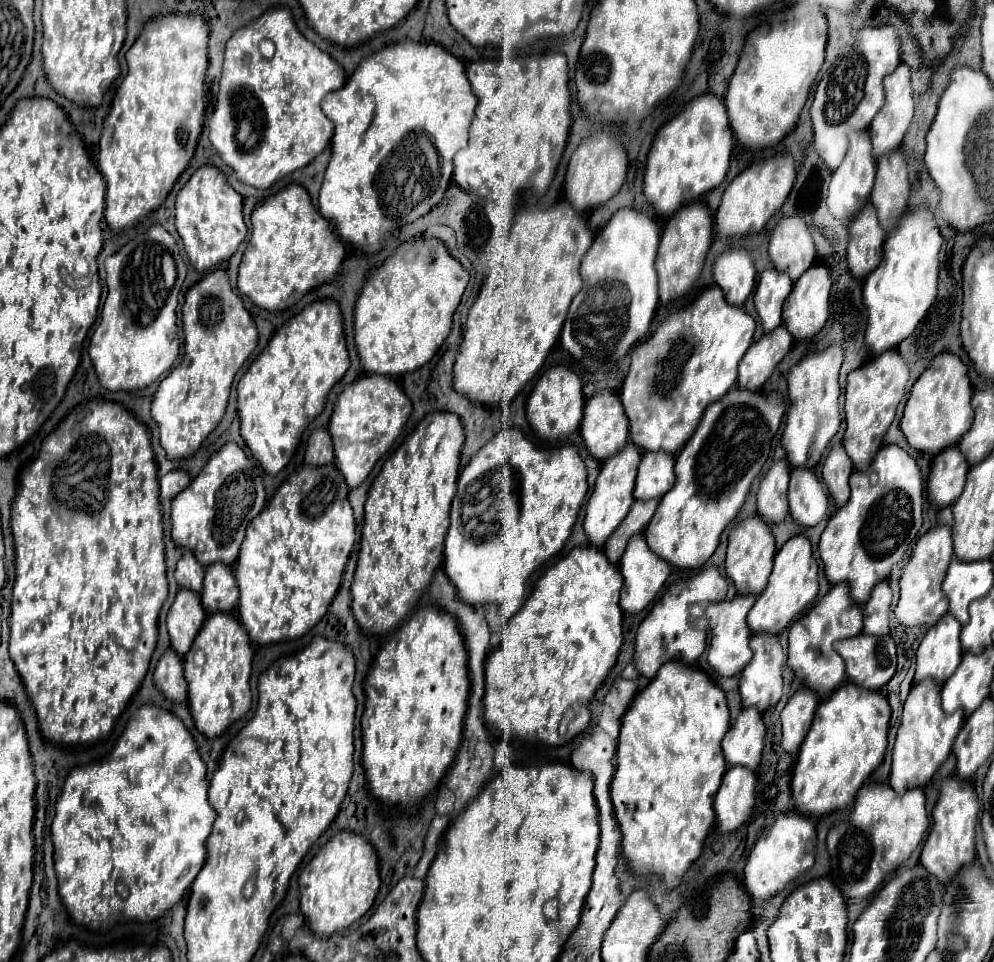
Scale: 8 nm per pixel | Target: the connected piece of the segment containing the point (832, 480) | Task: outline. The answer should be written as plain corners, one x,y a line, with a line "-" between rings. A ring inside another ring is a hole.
835,445
829,449
823,461
823,481
839,507
843,507
849,499
849,475
853,473
853,463
847,457
843,445

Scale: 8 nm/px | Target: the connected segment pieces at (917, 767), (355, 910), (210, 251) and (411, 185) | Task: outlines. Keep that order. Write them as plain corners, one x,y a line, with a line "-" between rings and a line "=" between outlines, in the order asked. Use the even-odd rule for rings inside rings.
913,683
903,703
903,717
893,745
893,763
889,775
891,787
897,791
897,795
903,795
907,789
913,787
923,787
933,777
933,773
949,757
953,739
957,737
957,731
963,725
965,711
955,711
953,715
943,713
939,693
939,683
=
339,831
317,851
299,875
301,911
317,935
329,937
369,911
379,885
379,857
373,845
361,833
=
213,165
199,167
177,193
175,227
183,239
185,253
197,271
207,271
213,265
227,261
247,235
243,221
243,197
227,183
221,169
=
403,39
403,41
387,45
385,49
375,51
373,55
365,57
357,65
357,69
353,71
353,75
345,81
345,85
341,89
329,93
323,99
323,105
321,105
323,113
327,115
327,119
333,121
335,131
333,131
333,137
331,137
331,161
327,165
325,179
323,179
323,185
321,185
321,195
319,195
319,213
335,225
335,231
337,231
337,235
341,239
345,239
347,243
351,243
353,247
359,247
363,253
375,253
377,249
381,249
383,239
391,231
399,229
401,223
415,221
415,219
423,217
427,211
431,211
441,201
445,189
451,183
451,173
453,173
453,163
451,161
453,161
455,153
461,147
467,145
467,131
469,131
469,125
471,125
471,119
473,119
475,105
477,105
477,99
475,99
475,95
471,91
471,85
467,81
463,61
457,59
455,55
451,55
441,45
435,45
435,43
417,43
417,41
411,41
411,39
-
369,113
371,113
371,121
369,121
367,127
361,121
357,123
357,117
365,119
365,115
369,115

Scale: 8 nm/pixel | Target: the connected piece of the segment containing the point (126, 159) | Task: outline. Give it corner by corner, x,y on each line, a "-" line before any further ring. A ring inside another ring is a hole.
201,11
169,13
153,23
145,23
141,35
127,51
129,73
119,85
109,115
103,123
97,165
105,177
105,221
113,231
123,231
139,223
145,215
155,211
169,195
177,177
189,165
197,139
203,129
205,115
205,71
207,71
207,39
209,21

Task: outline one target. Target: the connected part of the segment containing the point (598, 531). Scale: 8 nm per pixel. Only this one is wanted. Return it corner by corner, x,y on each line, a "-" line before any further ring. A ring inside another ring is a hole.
629,443
629,447
625,447
625,451
621,451
621,455
613,455
613,459
605,459
605,463
601,463
601,473
599,473
599,477
595,481
595,489
593,489
593,493
591,493
589,501
587,501
585,523
583,523
585,533
589,535
593,547
603,547
605,539
627,517
629,507
635,501
633,485
635,485
639,459
641,459
639,449
633,443

